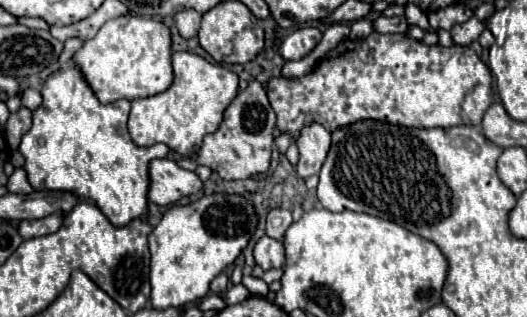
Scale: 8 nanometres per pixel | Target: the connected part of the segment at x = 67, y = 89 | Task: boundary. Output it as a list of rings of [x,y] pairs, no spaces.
[[[75,64],[53,72],[45,80],[41,96],[41,106],[33,110],[33,126],[19,144],[19,152],[25,156],[23,168],[27,170],[31,186],[35,190],[65,190],[77,194],[79,198],[91,198],[115,226],[129,224],[133,218],[147,218],[147,168],[153,158],[167,158],[169,148],[165,144],[141,148],[131,140],[127,130],[131,102],[117,100],[113,104],[101,104]]]

